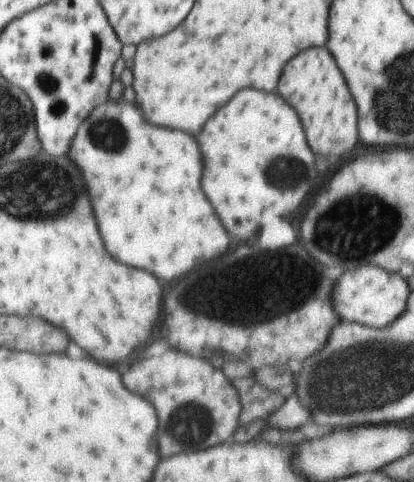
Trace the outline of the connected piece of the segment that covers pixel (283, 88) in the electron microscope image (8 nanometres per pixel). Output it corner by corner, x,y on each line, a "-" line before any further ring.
324,46
303,50
303,54
283,70
283,82
279,82
277,93
299,116
310,151
324,157
341,156
355,146
357,106
333,57

